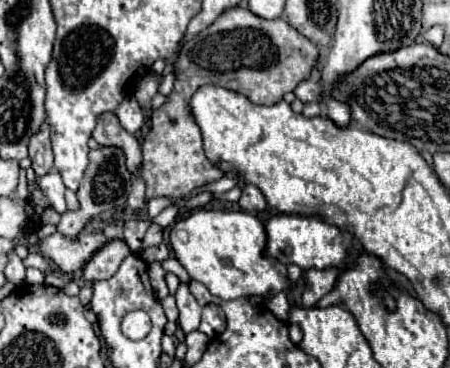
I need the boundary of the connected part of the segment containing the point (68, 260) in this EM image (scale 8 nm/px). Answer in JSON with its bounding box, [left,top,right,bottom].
[41,219,123,273]

